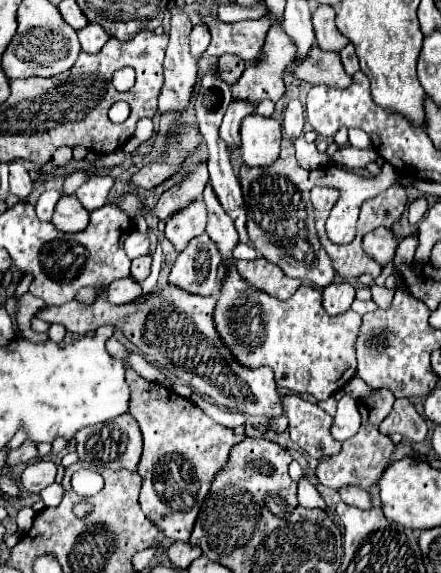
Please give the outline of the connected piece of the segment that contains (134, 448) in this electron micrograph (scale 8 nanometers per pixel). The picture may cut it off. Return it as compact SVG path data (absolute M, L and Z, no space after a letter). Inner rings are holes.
M125 413L113 421L89 425L89 427L81 429L81 433L77 433L75 439L77 439L77 447L79 447L79 459L91 463L97 469L105 467L105 469L135 471L141 451L143 451L143 439L141 439L139 425L137 425L137 421L133 421L133 417L129 417L129 413Z

